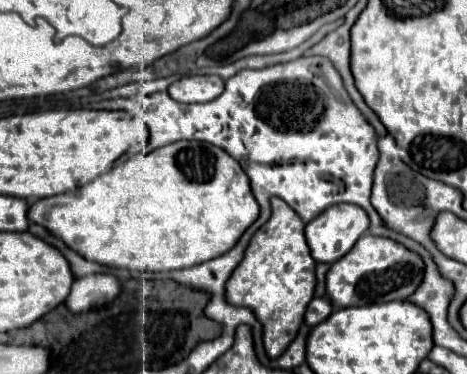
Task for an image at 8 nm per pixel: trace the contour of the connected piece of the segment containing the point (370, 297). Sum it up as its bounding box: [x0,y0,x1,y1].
[325,234,423,308]

